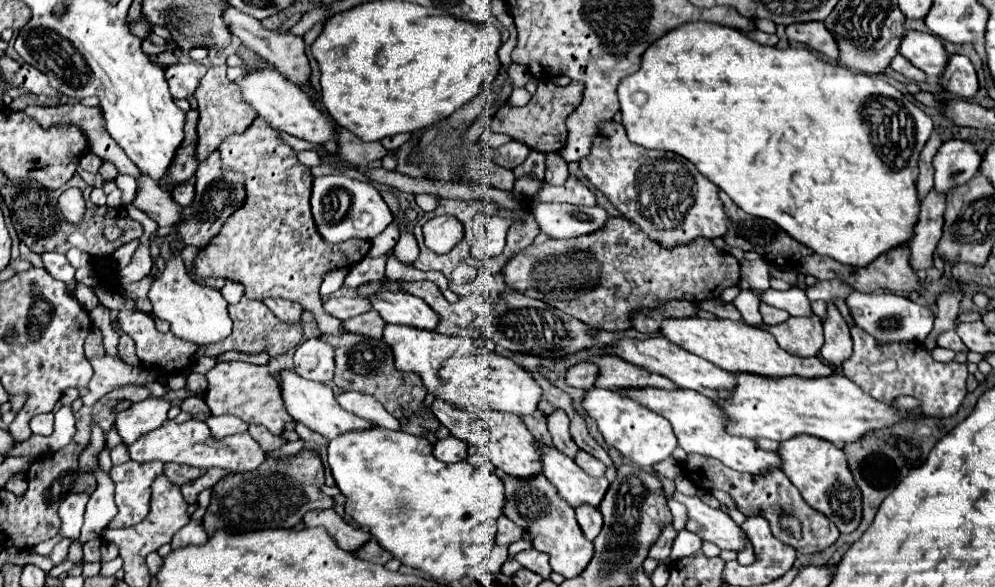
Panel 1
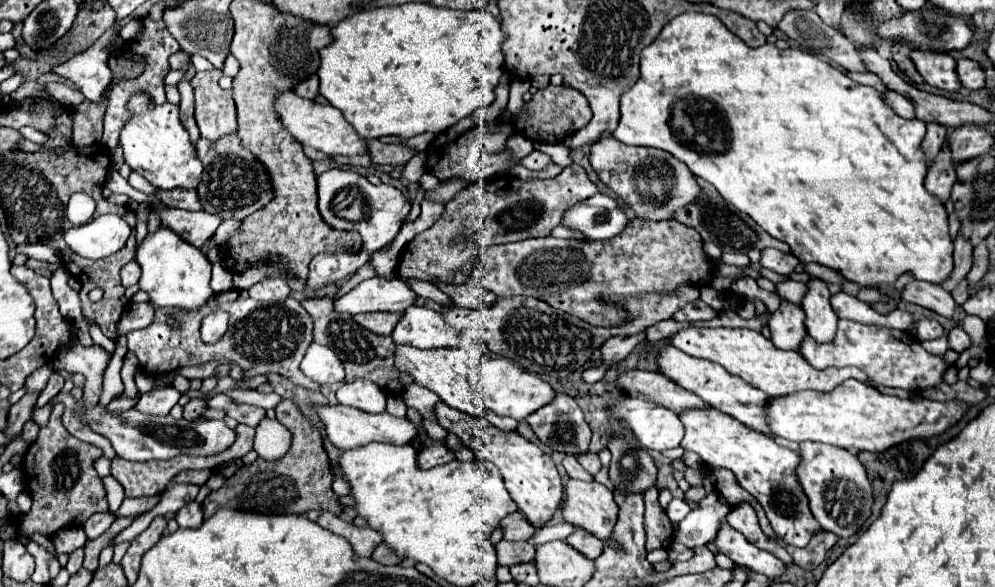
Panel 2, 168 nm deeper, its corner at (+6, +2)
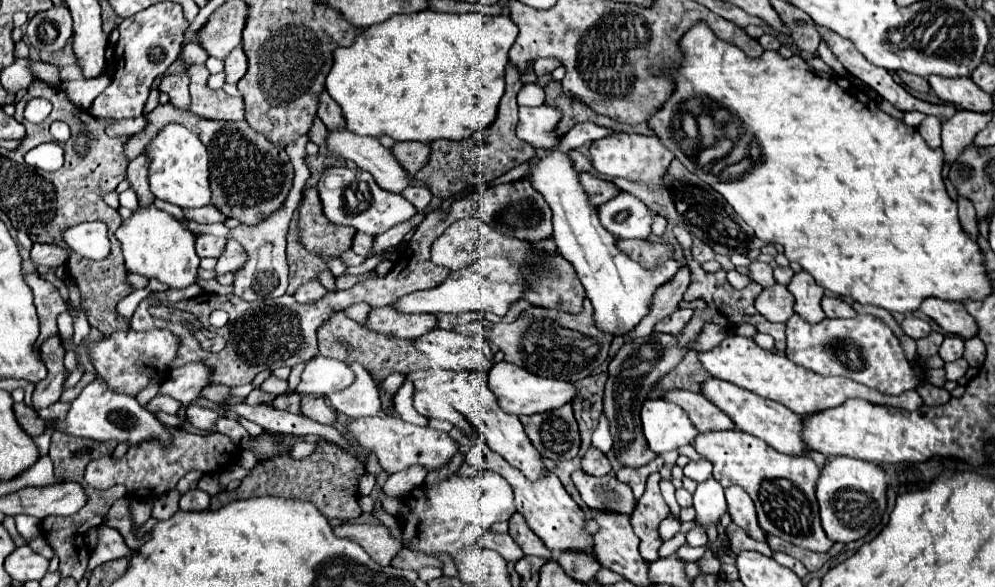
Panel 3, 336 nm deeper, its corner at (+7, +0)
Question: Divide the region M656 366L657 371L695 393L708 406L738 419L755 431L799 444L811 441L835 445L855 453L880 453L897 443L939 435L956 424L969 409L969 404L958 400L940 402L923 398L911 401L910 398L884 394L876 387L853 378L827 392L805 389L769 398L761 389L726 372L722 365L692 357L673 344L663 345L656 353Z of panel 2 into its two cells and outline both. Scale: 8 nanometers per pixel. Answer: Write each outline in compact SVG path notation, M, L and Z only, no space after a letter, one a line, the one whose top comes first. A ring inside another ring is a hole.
M667 344L663 345L660 351L656 353L656 366L657 371L663 373L665 377L684 387L687 391L695 393L705 403L708 403L708 406L715 407L718 411L729 415L729 417L738 419L738 421L751 429L755 429L755 431L770 435L763 412L766 400L769 400L769 397L761 389L752 387L740 377L726 372L722 365L707 361L707 359L692 357L692 355L684 353L673 344Z
M851 378L827 392L805 389L783 397L770 397L763 412L771 436L799 444L811 441L835 445L855 453L880 453L897 443L939 435L956 424L968 409L969 404L958 400L911 401L884 394L870 384Z

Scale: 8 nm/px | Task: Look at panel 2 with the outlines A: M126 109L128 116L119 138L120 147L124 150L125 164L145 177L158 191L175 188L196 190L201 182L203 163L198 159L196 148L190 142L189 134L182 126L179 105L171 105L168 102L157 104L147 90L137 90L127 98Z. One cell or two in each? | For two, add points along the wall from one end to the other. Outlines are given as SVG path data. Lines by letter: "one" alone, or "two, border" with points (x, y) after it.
A: one

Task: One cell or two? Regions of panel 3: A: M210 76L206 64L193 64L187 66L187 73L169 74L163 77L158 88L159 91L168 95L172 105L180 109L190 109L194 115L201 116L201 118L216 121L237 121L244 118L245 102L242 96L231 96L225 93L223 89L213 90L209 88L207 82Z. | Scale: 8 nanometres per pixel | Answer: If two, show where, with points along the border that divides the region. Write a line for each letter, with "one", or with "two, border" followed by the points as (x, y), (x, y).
A: two, border (187, 73), (189, 77), (190, 108)

